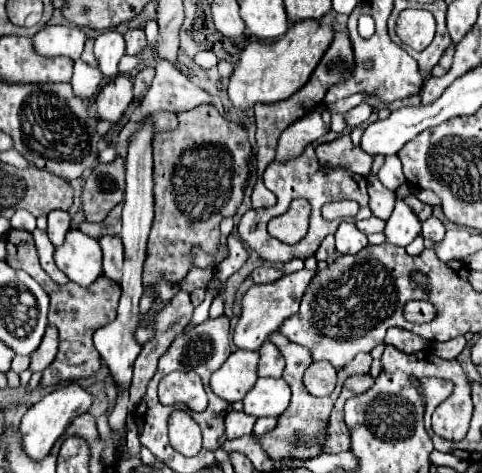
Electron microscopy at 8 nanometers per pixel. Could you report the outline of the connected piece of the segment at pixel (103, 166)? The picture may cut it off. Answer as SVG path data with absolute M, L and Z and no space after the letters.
M125 159L99 163L87 177L83 187L83 213L87 221L101 223L107 213L123 201L125 193Z

